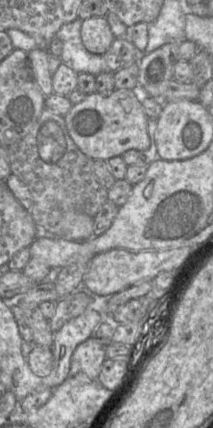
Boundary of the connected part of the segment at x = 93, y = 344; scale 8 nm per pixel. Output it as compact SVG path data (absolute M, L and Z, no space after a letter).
M94 337L79 344L71 357L70 376L84 373L96 380L106 359L106 345Z

